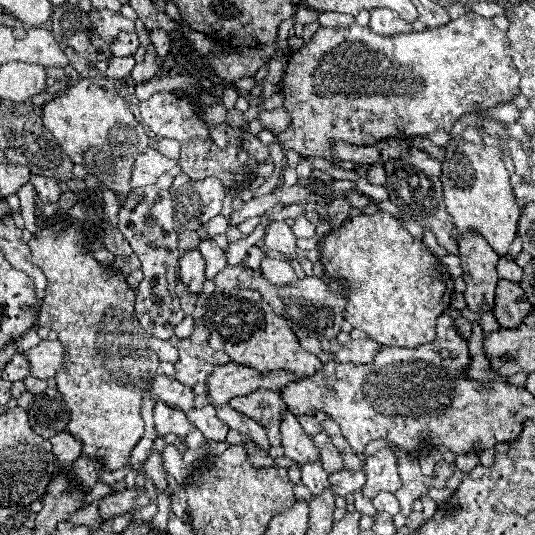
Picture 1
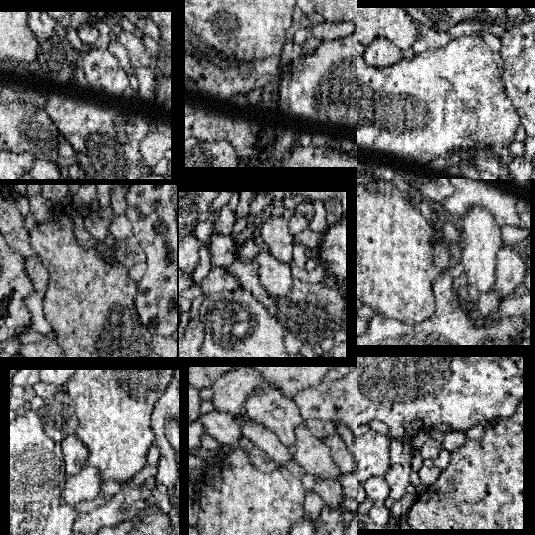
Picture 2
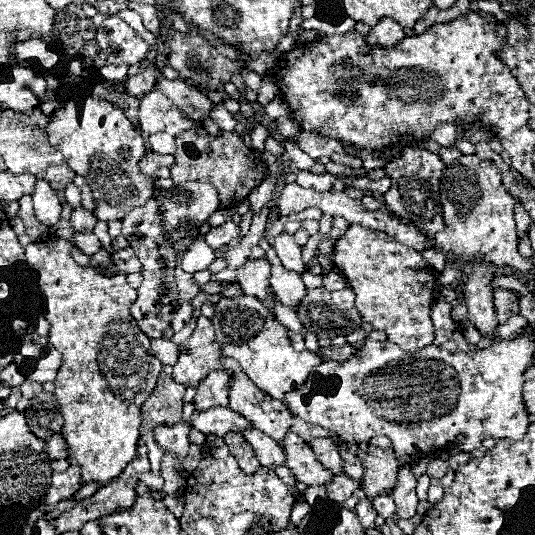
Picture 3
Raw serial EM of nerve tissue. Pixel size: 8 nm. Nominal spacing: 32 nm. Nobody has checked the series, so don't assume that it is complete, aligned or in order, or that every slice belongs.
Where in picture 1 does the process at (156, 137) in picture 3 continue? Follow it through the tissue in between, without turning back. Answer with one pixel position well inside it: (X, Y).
(169, 148)

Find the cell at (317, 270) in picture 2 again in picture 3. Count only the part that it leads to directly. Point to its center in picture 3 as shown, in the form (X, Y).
(312, 282)

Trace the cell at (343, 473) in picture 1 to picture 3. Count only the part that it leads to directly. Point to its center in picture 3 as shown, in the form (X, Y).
(343, 487)

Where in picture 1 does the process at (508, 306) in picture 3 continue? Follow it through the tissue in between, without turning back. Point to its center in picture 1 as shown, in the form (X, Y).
(512, 309)

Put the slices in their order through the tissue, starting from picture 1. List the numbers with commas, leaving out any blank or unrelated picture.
1, 2, 3

